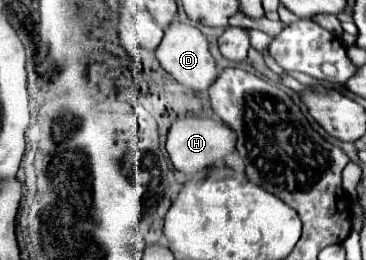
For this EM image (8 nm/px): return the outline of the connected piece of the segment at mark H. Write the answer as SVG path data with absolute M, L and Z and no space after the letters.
M184 118L170 126L166 150L170 154L174 168L184 172L186 176L192 176L200 170L212 168L214 162L224 160L228 154L232 154L236 150L236 134L226 124L210 118Z

